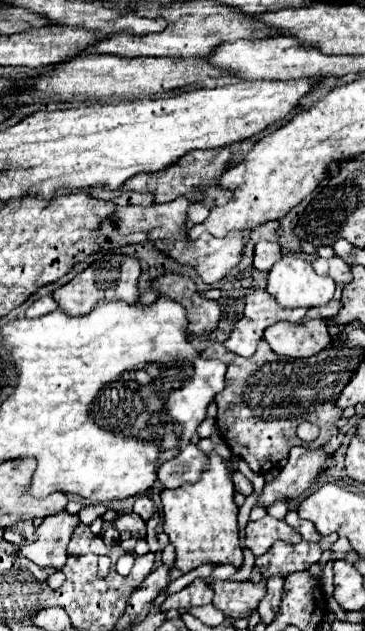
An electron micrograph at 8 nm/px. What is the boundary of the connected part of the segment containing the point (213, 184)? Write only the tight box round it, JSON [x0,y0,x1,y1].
[121,147,233,207]

